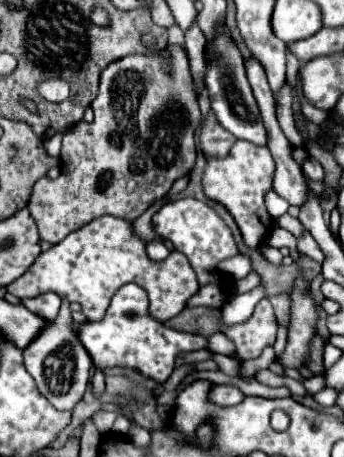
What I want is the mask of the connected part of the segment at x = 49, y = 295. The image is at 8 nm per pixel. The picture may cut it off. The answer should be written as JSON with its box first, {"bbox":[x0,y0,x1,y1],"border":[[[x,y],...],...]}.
{"bbox":[22,292,60,322],"border":[[[44,292],[36,298],[24,298],[22,304],[28,310],[32,310],[34,314],[42,314],[42,318],[52,322],[58,314],[58,308],[60,308],[60,296],[56,292]]]}

